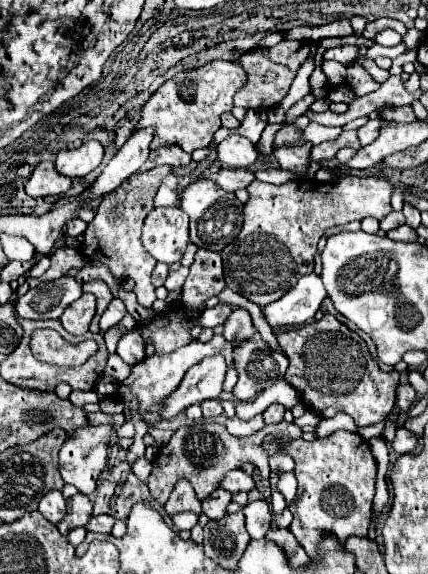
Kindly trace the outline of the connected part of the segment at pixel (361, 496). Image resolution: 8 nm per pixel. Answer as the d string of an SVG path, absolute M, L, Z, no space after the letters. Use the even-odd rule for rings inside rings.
M338 430L328 438L316 438L306 442L296 438L286 448L278 448L276 442L268 442L268 454L286 452L296 462L298 478L298 496L290 504L294 516L288 530L302 544L306 554L312 558L316 546L324 532L332 532L346 542L348 536L366 536L370 522L370 508L374 500L374 480L376 480L376 462L370 454L368 442L354 432Z

